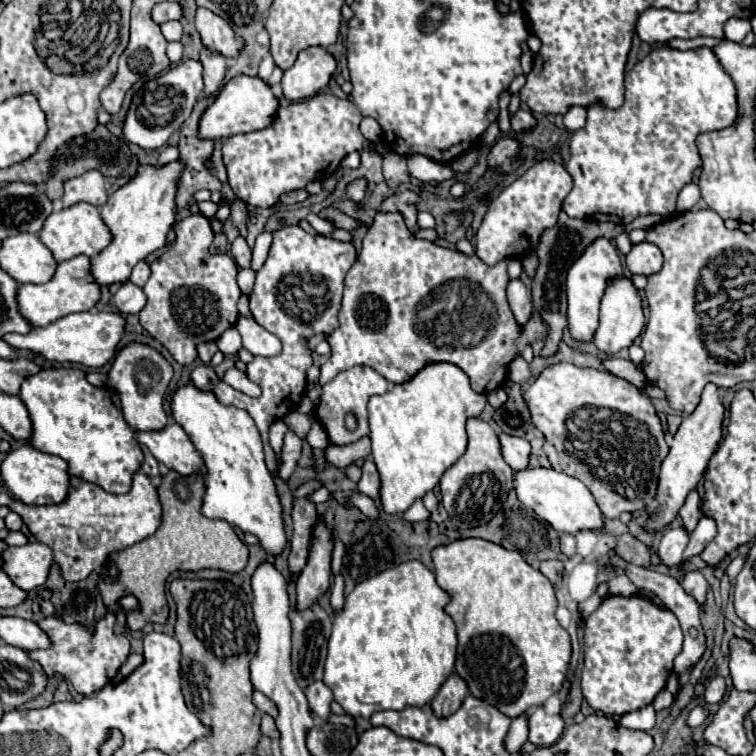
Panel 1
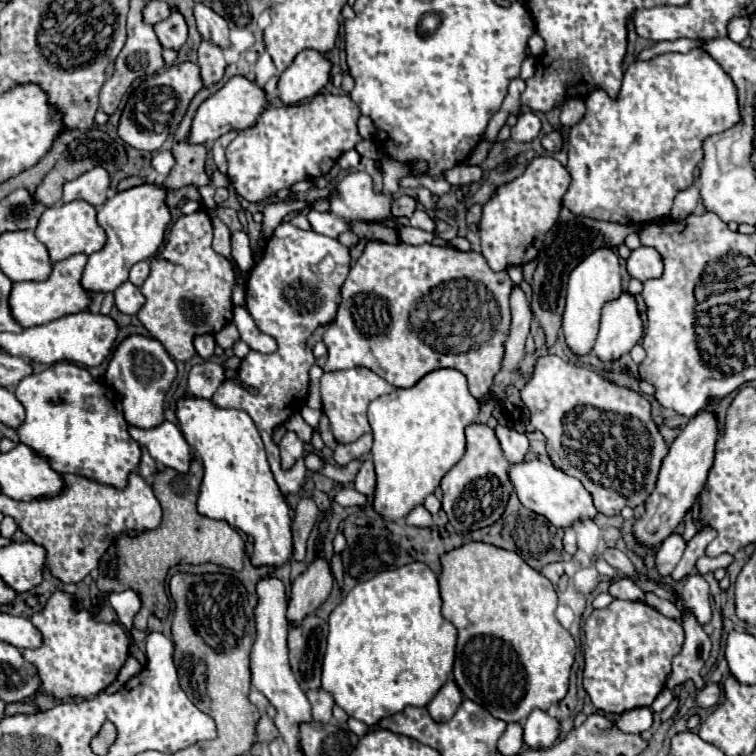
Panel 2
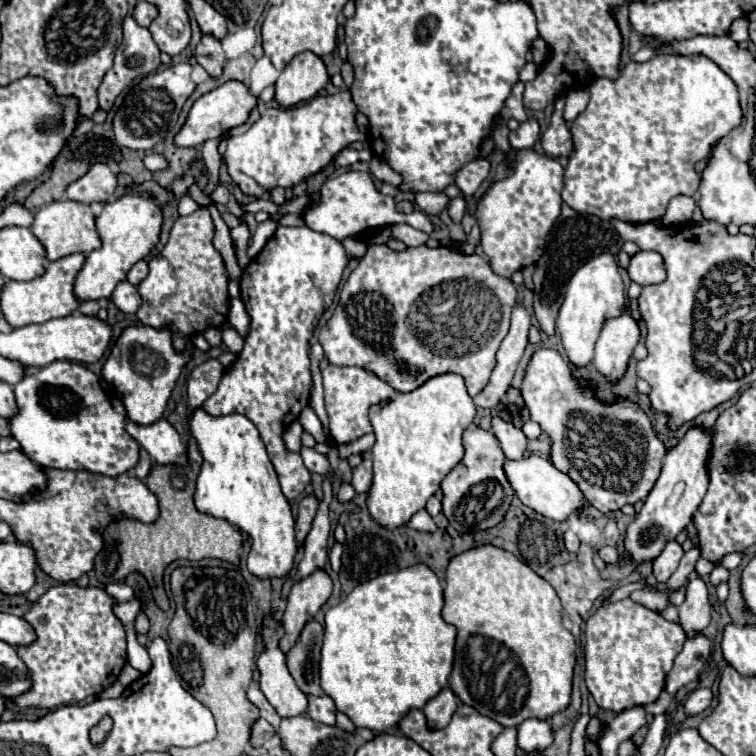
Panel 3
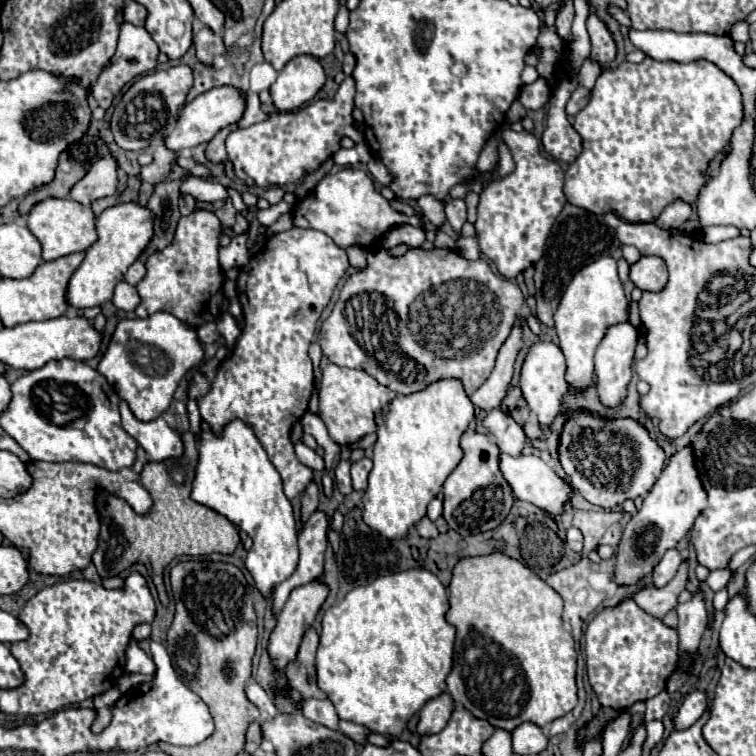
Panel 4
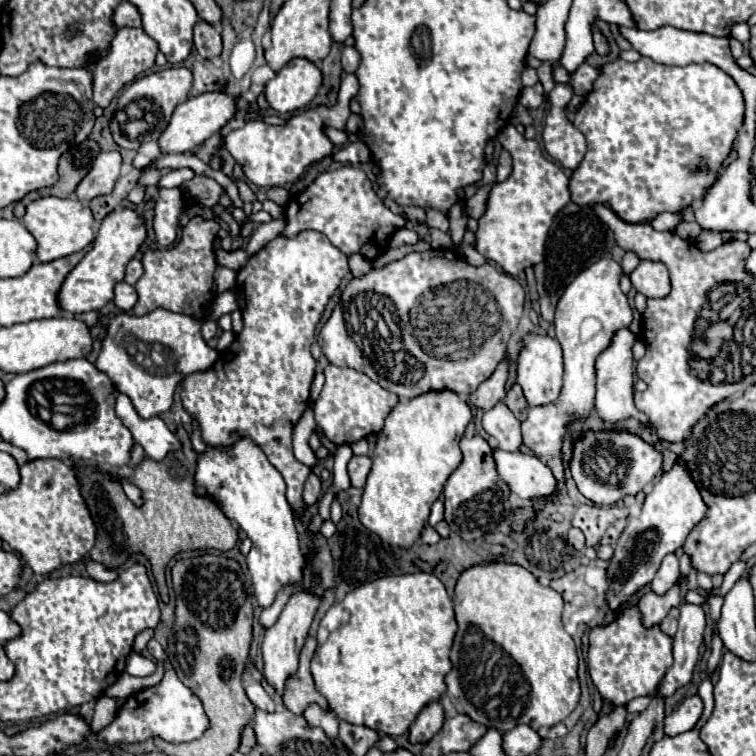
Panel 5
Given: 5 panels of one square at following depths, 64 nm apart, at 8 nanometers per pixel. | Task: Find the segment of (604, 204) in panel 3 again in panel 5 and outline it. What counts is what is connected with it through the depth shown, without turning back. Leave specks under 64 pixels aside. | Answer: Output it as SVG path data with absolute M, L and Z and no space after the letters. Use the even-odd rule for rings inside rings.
M640 58L636 62L624 62L624 60L614 60L608 62L598 78L594 80L594 88L592 92L586 96L584 104L576 110L576 118L574 118L574 126L586 136L588 142L588 152L582 160L582 164L578 166L576 172L572 172L570 178L570 194L572 194L572 202L580 204L580 206L592 206L596 202L600 204L608 204L622 220L626 222L650 222L654 216L658 216L660 212L684 212L686 208L690 208L696 200L702 200L706 190L716 182L716 174L722 168L722 162L730 156L732 152L732 144L738 136L738 128L744 122L744 98L740 88L736 86L734 78L728 76L724 70L716 68L714 64L690 64L690 66L664 66L664 64L656 64L648 58Z

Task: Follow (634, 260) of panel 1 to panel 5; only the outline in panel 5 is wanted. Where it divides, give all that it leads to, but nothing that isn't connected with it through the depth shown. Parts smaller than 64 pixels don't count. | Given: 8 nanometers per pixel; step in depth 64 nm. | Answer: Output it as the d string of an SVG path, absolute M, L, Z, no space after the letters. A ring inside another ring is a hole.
M642 260L630 274L632 286L646 298L664 298L670 292L668 270L662 262Z

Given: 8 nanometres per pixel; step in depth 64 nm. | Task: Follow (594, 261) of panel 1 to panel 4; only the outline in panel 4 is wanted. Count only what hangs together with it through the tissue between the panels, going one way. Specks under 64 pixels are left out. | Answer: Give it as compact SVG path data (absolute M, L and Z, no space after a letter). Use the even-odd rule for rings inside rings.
M602 256L596 262L582 268L568 284L558 310L554 314L560 348L566 356L566 382L570 390L582 392L594 384L594 352L606 330L614 324L628 322L628 300L618 278L616 260Z

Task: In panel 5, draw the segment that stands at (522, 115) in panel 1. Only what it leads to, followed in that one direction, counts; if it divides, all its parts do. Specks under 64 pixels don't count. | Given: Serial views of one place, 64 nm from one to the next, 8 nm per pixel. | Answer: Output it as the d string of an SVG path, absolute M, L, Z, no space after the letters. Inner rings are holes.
M512 124L500 130L498 142L512 154L514 170L506 182L496 182L490 192L486 214L478 220L476 250L506 274L518 276L544 258L548 228L558 210L570 202L568 176L558 164L548 162L536 140L526 140Z

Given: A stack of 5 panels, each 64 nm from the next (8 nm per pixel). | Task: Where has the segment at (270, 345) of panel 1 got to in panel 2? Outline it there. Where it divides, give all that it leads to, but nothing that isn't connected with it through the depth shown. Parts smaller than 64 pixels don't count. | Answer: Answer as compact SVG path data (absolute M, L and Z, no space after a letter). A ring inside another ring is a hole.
M234 306L232 322L236 324L236 328L240 332L240 340L244 340L252 350L258 350L258 352L274 352L276 350L274 338L262 334L256 328L252 316L248 314L248 310L244 306Z

